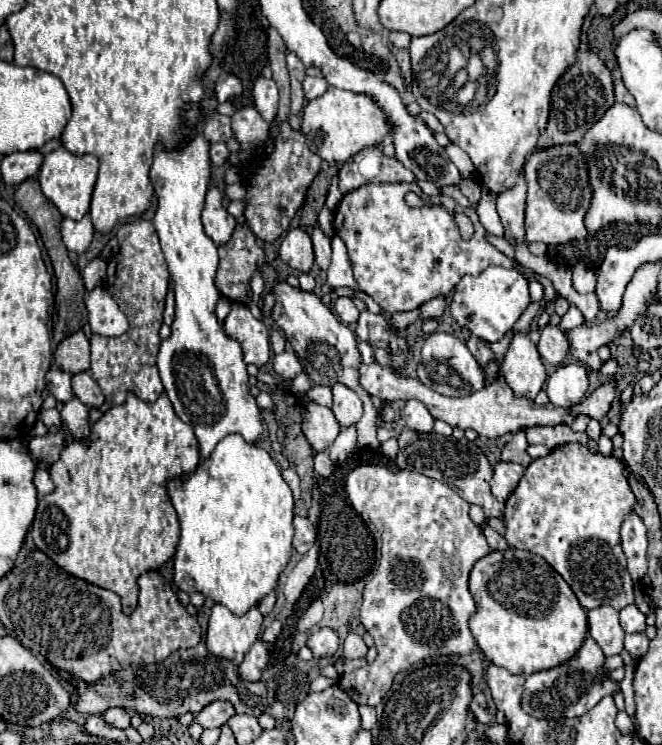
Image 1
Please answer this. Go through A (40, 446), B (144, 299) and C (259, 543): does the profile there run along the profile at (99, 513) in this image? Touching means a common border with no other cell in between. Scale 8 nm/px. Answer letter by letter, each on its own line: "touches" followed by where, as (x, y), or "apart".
A: touches (57, 459)
B: touches (138, 397)
C: touches (174, 506)

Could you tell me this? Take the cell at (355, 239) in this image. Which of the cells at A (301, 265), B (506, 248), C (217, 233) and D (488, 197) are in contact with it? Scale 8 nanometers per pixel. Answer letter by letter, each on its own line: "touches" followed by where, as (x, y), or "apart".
A: apart
B: touches (498, 249)
C: apart
D: touches (480, 221)

